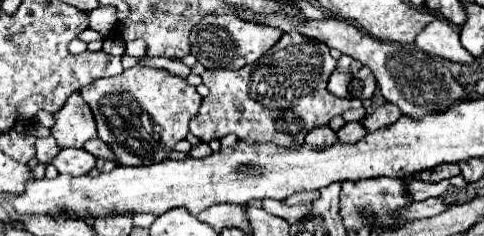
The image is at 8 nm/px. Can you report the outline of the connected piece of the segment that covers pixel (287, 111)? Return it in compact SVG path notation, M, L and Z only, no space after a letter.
M297 31L283 33L281 39L263 55L259 61L245 65L239 71L205 71L201 75L203 85L209 87L209 95L203 99L199 109L199 117L191 119L191 133L201 141L209 143L213 139L221 139L227 133L235 133L239 139L251 143L275 143L281 147L299 147L305 141L305 135L319 127L327 125L329 119L343 115L347 109L359 109L359 99L339 99L327 91L327 79L333 73L337 61L329 55L329 47L321 41L305 37Z

